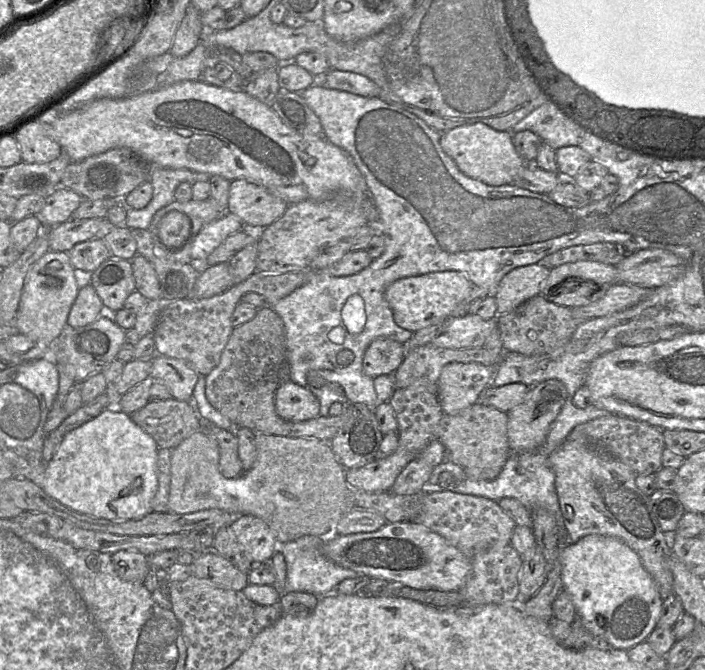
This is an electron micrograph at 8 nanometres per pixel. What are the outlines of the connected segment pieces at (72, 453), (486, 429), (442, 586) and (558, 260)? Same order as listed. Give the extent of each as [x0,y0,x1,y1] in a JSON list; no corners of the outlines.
[[39,410,158,520],[438,403,510,480],[322,522,472,592],[540,242,626,269]]

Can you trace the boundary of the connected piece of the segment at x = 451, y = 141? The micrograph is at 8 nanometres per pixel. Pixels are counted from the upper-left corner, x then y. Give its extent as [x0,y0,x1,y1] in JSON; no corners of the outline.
[440,123,527,186]

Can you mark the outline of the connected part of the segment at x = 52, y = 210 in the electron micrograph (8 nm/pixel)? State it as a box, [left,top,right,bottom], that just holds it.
[38,186,83,227]

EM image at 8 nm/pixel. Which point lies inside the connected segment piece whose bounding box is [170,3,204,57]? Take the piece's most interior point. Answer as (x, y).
(189, 33)

